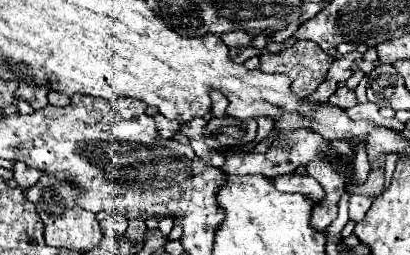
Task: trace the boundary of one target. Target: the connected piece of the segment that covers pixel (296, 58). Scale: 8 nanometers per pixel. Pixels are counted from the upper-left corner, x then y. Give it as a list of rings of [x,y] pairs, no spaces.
[[[300,40],[284,52],[262,54],[260,70],[286,74],[292,80],[294,94],[306,98],[326,80],[328,68],[334,60],[336,60],[334,56],[324,52],[314,42]]]

